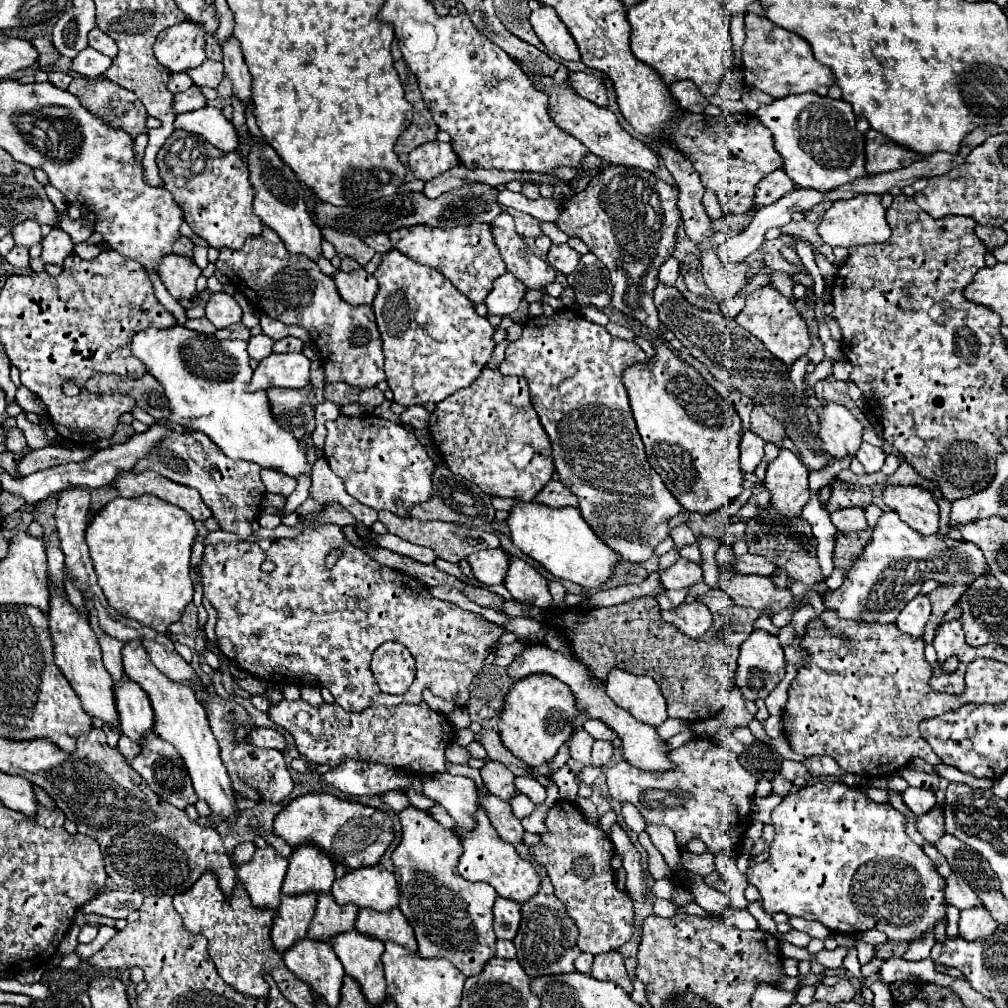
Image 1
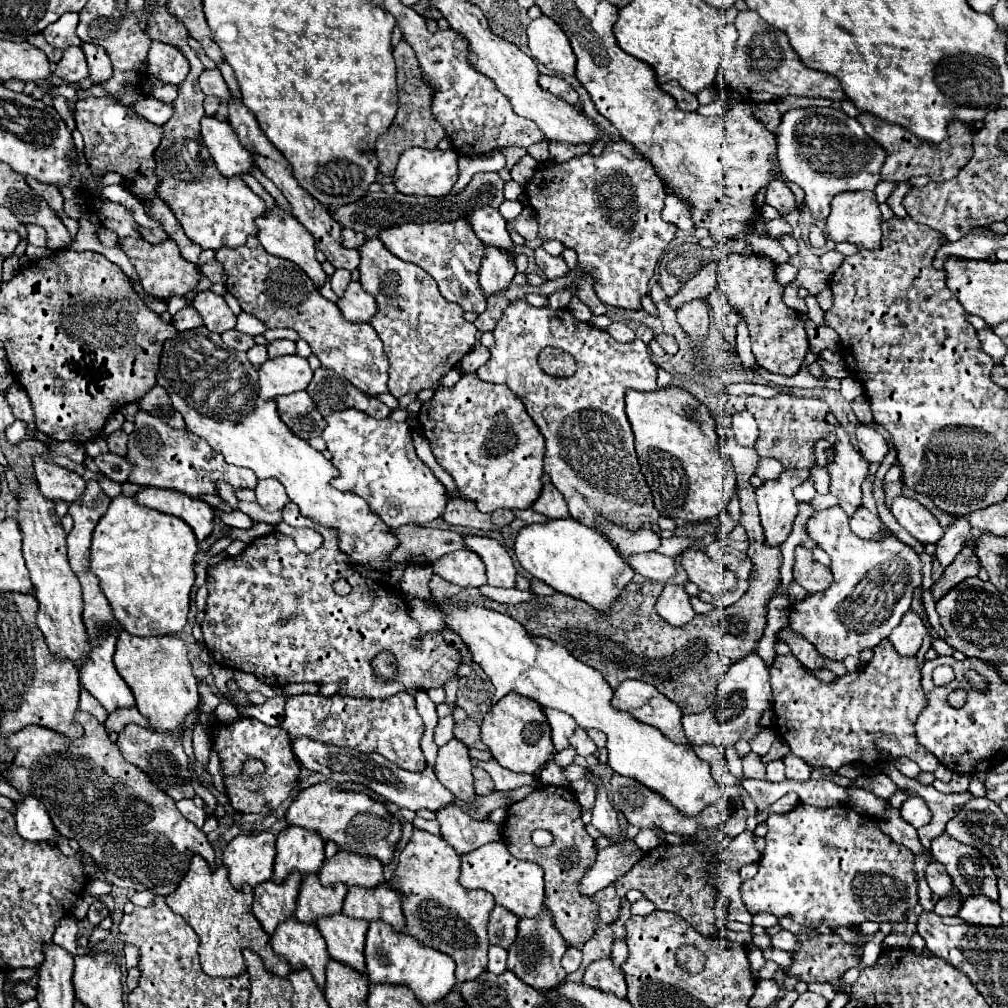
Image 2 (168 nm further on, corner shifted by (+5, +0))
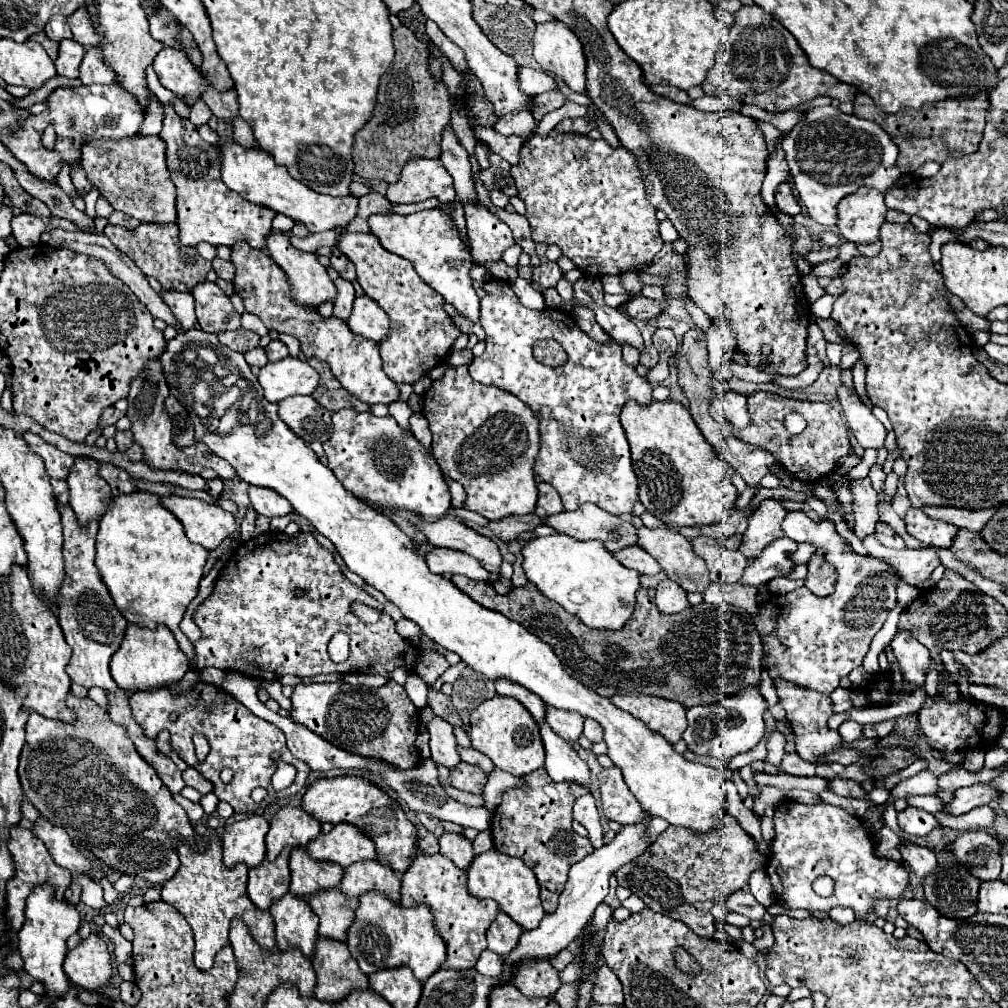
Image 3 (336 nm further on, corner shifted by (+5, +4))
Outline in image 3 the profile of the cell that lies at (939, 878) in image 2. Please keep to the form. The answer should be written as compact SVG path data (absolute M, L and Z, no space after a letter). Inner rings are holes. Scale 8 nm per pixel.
M901 844L901 854L903 854L903 860L909 864L909 868L913 870L913 874L921 880L925 880L935 868L937 868L937 858L935 858L935 852L925 848L925 846L903 846Z

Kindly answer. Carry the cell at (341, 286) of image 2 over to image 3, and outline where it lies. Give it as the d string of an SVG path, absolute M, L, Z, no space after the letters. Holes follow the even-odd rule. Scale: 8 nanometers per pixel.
M337 278L335 280L335 286L337 286L337 298L335 298L335 308L333 308L333 314L341 320L347 320L347 316L351 314L351 306L353 306L353 300L355 300L355 290L353 290L353 284L345 278Z

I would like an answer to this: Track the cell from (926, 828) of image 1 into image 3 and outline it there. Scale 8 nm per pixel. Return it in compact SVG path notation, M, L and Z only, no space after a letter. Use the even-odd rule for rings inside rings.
M979 782L979 784L967 786L967 788L955 790L955 798L949 804L945 804L945 810L951 816L959 816L975 806L985 806L991 800L997 800L999 796L1001 796L1001 790L997 786L991 786L991 782L989 784Z

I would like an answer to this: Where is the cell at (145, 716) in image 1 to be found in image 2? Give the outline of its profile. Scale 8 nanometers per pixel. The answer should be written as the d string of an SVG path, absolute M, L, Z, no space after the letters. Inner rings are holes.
M107 632L107 636L99 636L99 640L89 636L87 640L91 650L79 668L81 686L91 696L95 696L107 712L135 706L129 686L123 682L117 668L113 666L117 632Z

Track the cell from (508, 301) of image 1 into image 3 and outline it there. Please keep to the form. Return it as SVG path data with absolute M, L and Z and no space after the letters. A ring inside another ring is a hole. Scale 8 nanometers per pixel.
M465 204L465 218L475 264L485 266L491 262L501 262L503 252L515 244L509 226L483 204Z

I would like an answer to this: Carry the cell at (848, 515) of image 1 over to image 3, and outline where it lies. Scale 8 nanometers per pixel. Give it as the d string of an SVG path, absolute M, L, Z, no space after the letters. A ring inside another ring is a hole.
M877 522L877 528L875 528L875 538L887 546L887 548L895 548L895 550L903 550L905 548L905 542L895 534L895 530L885 524L885 522Z

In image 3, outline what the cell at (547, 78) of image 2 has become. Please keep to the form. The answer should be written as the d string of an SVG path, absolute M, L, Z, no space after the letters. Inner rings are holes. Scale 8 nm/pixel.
M519 68L519 80L523 86L523 92L527 94L543 94L543 92L551 92L557 90L557 82L553 80L553 76L541 72L541 70L533 70L533 68Z

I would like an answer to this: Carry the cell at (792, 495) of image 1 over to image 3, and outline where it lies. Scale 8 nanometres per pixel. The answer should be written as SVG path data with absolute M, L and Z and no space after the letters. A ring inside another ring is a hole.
M766 499L759 509L751 516L749 528L743 534L739 550L747 558L757 558L763 548L767 548L773 540L783 538L783 528L781 522L785 520L788 511L783 505L774 499Z

